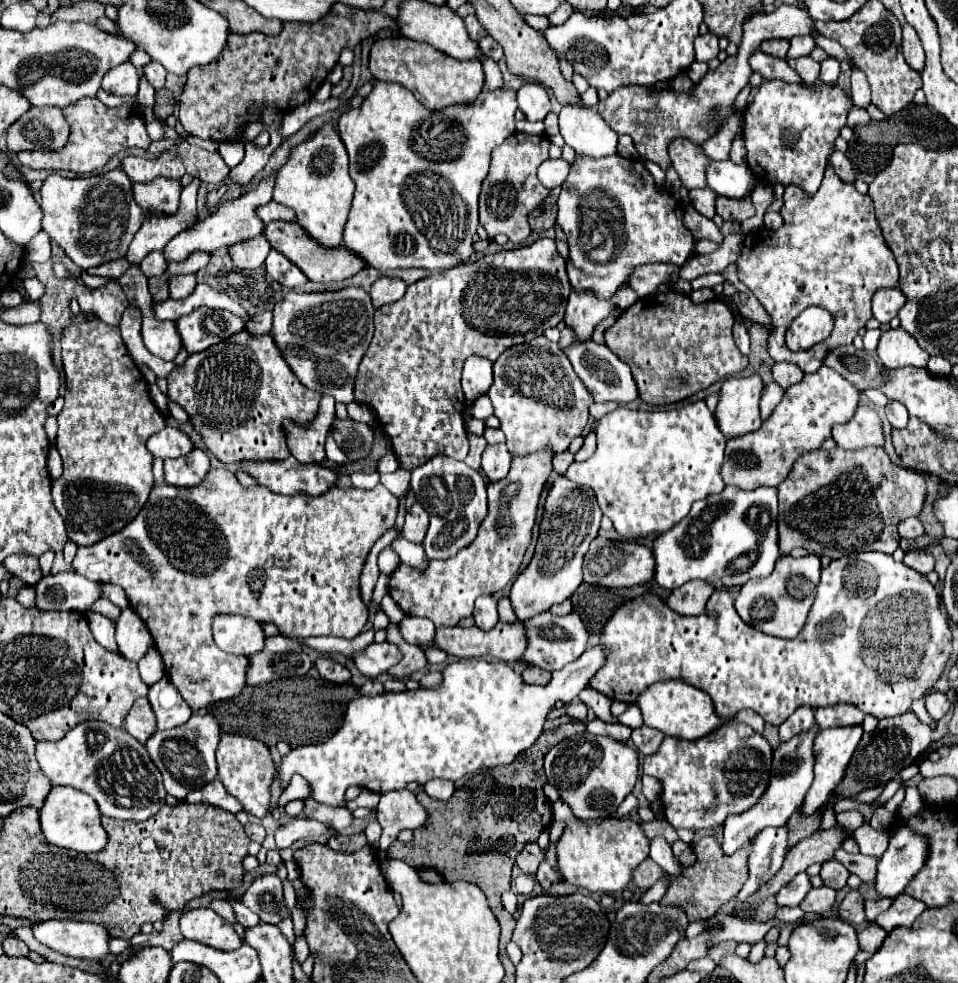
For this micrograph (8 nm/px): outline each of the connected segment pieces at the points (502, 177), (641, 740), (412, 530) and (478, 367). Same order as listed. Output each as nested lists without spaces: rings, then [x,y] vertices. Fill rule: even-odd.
[[[514,132],[504,140],[504,144],[492,150],[490,172],[482,184],[480,192],[480,224],[490,238],[496,234],[506,234],[512,242],[524,242],[530,234],[528,214],[548,196],[548,188],[536,178],[536,168],[548,158],[550,142],[542,136],[530,136],[524,132]]]
[[[648,726],[636,728],[636,730],[632,732],[632,742],[634,742],[634,746],[636,746],[644,756],[654,754],[654,752],[660,748],[662,740],[664,740],[664,734],[662,734],[660,730],[652,730],[652,728],[648,728]]]
[[[414,504],[408,512],[406,512],[406,524],[404,524],[404,538],[414,542],[414,544],[422,544],[424,536],[426,536],[426,528],[428,528],[428,516],[426,510],[420,504]]]
[[[472,356],[464,364],[462,372],[462,390],[466,402],[474,402],[478,396],[486,394],[492,386],[492,362],[480,356]]]

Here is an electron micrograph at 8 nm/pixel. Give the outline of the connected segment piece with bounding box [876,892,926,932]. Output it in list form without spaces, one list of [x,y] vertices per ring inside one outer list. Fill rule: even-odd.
[[[906,892],[900,894],[894,904],[890,906],[888,912],[880,914],[878,916],[878,926],[882,926],[886,932],[898,928],[898,926],[904,926],[904,928],[910,928],[910,924],[914,924],[914,920],[920,916],[920,912],[924,910],[926,906],[918,900],[914,900],[912,896],[908,896]]]

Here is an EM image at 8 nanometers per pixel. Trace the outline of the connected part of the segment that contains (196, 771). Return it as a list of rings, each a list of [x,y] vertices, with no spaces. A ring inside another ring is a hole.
[[[192,714],[190,720],[182,726],[170,730],[158,730],[150,736],[146,748],[152,756],[152,762],[164,776],[164,788],[168,794],[184,800],[190,790],[204,788],[216,778],[216,748],[220,740],[220,726],[210,714]]]

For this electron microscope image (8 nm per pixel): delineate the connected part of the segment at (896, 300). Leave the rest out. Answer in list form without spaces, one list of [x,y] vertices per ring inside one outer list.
[[[898,286],[882,288],[872,298],[872,314],[878,322],[888,324],[892,318],[898,316],[898,310],[904,306],[904,302],[906,302],[906,296]]]

